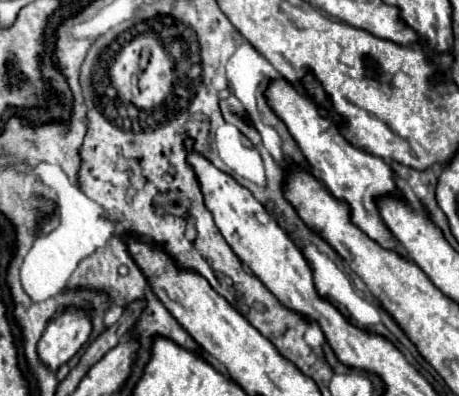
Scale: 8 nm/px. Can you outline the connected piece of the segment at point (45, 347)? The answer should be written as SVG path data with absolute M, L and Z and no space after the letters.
M85 311L63 313L47 325L37 343L37 357L41 365L49 371L57 371L81 349L81 345L89 339L89 333L91 321Z

